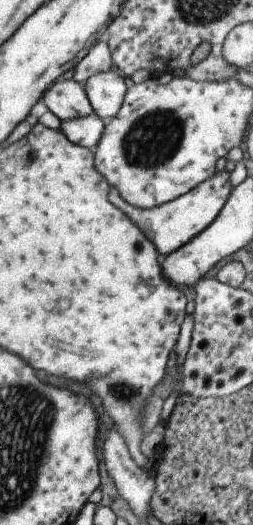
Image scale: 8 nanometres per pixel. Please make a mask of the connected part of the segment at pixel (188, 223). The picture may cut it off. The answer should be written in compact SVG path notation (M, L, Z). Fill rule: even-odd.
M216 170L215 174L211 174L209 178L199 182L197 186L186 194L151 209L130 206L123 198L119 197L117 190L114 190L113 186L109 186L108 194L109 202L113 206L117 206L137 226L137 229L145 234L145 238L149 238L153 242L157 254L162 259L187 244L189 240L192 240L207 228L224 206L231 190L229 172Z

